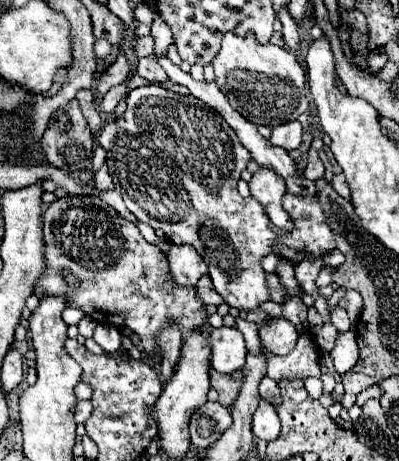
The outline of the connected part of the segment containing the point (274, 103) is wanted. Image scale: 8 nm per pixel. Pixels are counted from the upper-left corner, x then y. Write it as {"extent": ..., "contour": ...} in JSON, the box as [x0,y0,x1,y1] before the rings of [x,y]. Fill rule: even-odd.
{"extent":[213,33,309,127],"contour":[[[225,33],[219,53],[213,59],[215,83],[225,93],[235,111],[255,125],[277,127],[295,121],[307,111],[309,101],[305,97],[305,69],[293,53],[273,43],[259,43],[253,35],[239,37]],[[277,77],[277,79],[273,79]]]}

